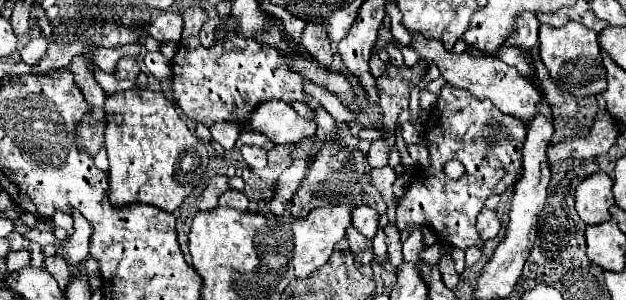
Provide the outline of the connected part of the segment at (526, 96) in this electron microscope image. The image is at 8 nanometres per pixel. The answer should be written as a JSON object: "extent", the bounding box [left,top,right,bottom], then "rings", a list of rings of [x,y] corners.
{"extent":[412,36,542,124],"rings":[[[412,36],[412,48],[426,58],[428,62],[434,62],[440,70],[440,76],[454,88],[464,88],[468,92],[472,92],[476,98],[480,100],[492,100],[494,106],[498,106],[500,112],[516,116],[518,120],[522,120],[524,124],[532,122],[534,116],[538,114],[538,104],[542,100],[542,92],[540,88],[536,88],[530,80],[526,80],[514,66],[508,66],[496,58],[474,58],[474,56],[456,56],[452,52],[448,52],[440,40],[426,40],[422,36]]]}

